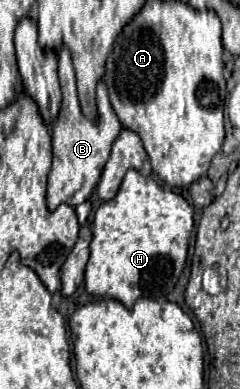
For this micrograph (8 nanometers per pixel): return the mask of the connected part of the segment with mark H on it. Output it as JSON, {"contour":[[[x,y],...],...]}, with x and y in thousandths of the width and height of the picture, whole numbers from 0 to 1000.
{"contour":[[[533,437],[483,509],[433,519],[392,550],[392,612],[350,699],[358,751],[458,761],[533,797],[575,766],[675,771],[725,746],[775,684],[800,586],[808,540],[750,499],[658,478],[625,452]]]}

